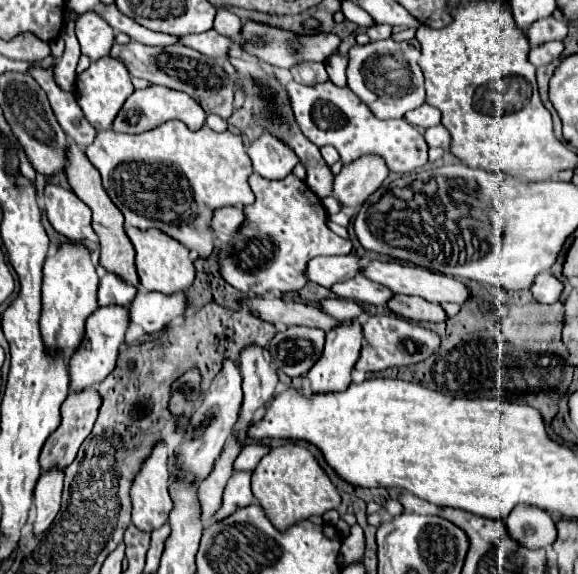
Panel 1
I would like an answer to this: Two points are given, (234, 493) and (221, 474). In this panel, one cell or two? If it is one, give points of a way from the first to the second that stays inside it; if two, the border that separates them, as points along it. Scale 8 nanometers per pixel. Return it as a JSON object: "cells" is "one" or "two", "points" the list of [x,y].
{"cells":"two","points":[[212,521],[215,514],[222,508],[224,489],[234,471]]}

